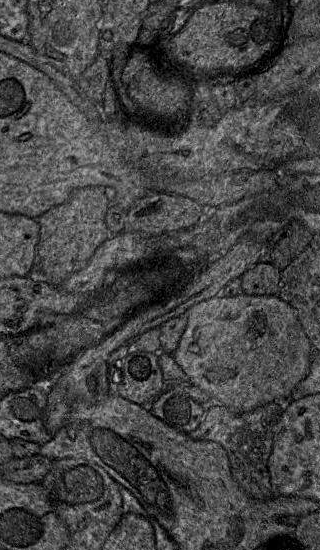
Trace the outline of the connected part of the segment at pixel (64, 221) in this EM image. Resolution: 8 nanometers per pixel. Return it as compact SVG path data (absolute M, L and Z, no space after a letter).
M87 186L74 190L63 204L51 208L39 219L40 239L36 248L35 264L28 275L30 278L43 278L54 286L60 286L70 275L83 269L93 256L95 250L110 236L106 225L106 213L110 207L104 186Z

